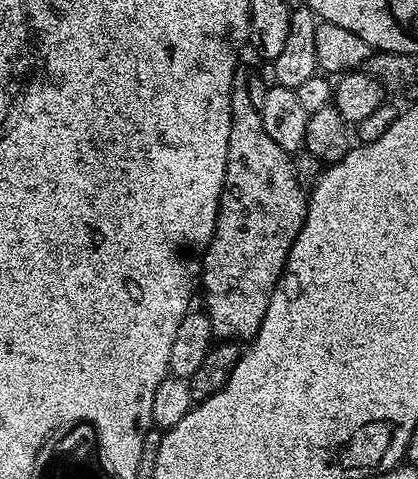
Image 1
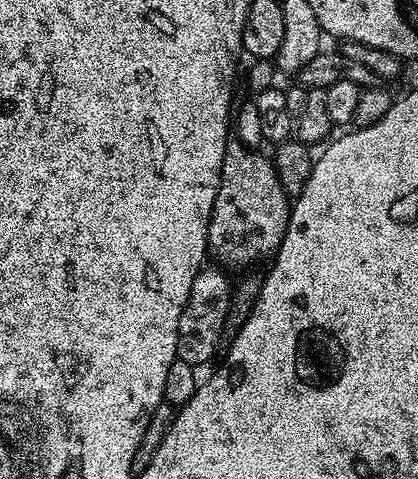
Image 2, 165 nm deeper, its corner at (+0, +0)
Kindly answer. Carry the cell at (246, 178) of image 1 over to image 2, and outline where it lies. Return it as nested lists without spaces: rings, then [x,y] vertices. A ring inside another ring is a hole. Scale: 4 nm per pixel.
[[[232,138],[222,158],[220,185],[208,227],[208,251],[216,255],[217,265],[228,270],[248,270],[259,260],[271,261],[286,234],[290,197],[282,190],[271,159],[262,153]]]

